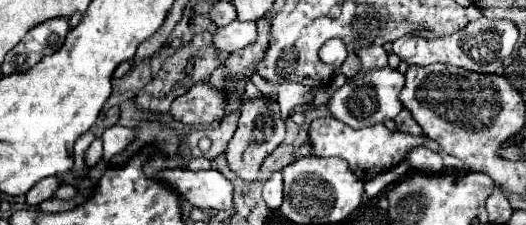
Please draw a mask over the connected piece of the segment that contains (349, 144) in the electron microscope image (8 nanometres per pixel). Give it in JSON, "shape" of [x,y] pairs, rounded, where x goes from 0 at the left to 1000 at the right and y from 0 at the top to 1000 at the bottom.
{"shape":[[[616,520],[616,529],[597,529],[589,573],[586,573],[597,689],[612,698],[650,698],[665,724],[665,751],[684,787],[684,796],[703,796],[715,787],[719,769],[745,751],[757,733],[783,662],[806,644],[806,609],[795,600],[772,600],[760,582],[741,582],[730,547],[707,556],[707,564],[688,564],[688,573],[669,573],[665,556],[635,529],[635,520]]]}

